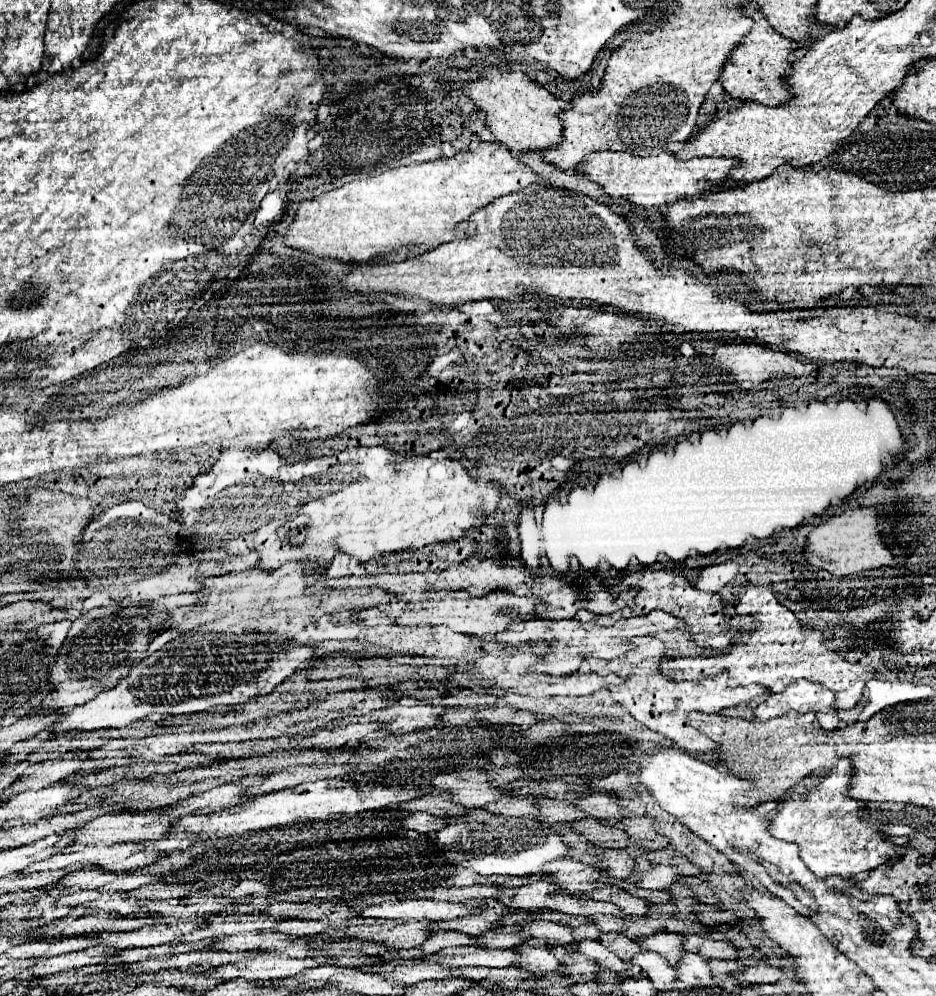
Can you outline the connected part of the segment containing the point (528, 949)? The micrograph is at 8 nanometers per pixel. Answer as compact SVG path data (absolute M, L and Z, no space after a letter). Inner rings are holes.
M529 940L527 944L521 944L519 950L523 952L523 960L517 964L529 972L555 972L559 966L555 962L553 946L539 944L537 940Z

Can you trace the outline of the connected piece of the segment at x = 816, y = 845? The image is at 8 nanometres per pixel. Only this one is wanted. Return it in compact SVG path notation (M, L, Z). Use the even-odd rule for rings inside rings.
M843 758L839 768L823 776L803 778L789 790L783 808L771 818L771 834L787 842L797 842L803 862L819 878L831 874L855 878L859 872L881 866L881 858L887 858L895 850L889 836L879 828L889 822L889 814L867 808L863 800L853 800L849 796L851 778L853 766L849 758Z

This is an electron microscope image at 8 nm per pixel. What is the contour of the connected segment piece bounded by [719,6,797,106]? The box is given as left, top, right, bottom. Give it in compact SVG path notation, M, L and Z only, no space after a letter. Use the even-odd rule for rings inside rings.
M749 6L745 12L747 16L755 18L755 26L747 34L747 38L733 50L731 58L723 66L719 80L723 82L723 88L737 100L751 100L751 102L767 104L767 106L787 104L793 98L791 86L787 84L787 70L793 66L797 50L791 48L793 42L785 40L787 46L783 44L781 48L781 60L777 60L777 64L767 68L767 18L759 12L759 8L753 8L753 6Z

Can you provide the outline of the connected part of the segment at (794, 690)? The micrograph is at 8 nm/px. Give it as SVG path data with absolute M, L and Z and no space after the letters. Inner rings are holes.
M799 680L787 686L787 690L779 694L769 694L757 708L755 716L763 722L775 716L789 714L791 710L805 714L809 710L817 712L817 720L825 730L833 730L839 726L839 714L835 708L835 694L819 682Z

